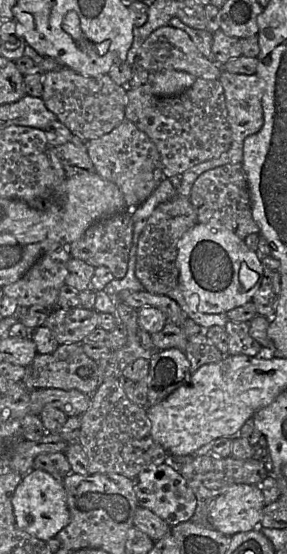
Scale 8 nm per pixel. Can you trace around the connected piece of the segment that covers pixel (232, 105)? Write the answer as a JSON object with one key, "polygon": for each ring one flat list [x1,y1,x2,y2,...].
{"polygon":[[222,70,219,80,224,90,227,121,229,123,232,134,231,146,228,151,224,152,218,158,204,161,183,172,180,177,177,178,177,180,179,181,177,193,180,195,185,195,188,190,191,190,193,183,203,172,220,165,242,163,243,143,245,138,257,133,263,126,264,118,262,97,265,88,265,82,263,81,263,79,256,74,234,74]]}

